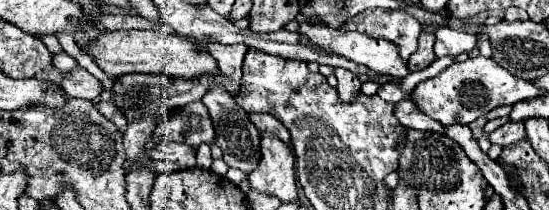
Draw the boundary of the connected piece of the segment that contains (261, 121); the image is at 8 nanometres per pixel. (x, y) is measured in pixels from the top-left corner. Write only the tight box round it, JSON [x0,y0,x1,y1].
[250,113,290,143]

